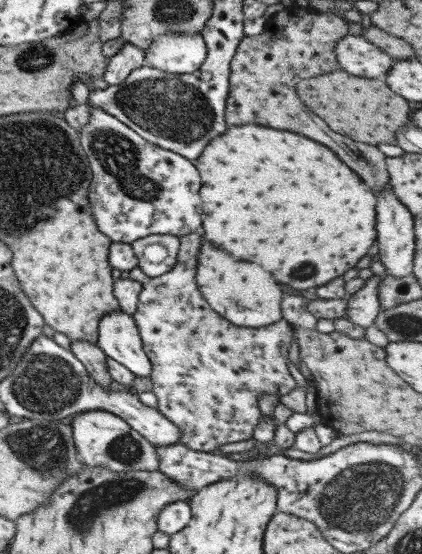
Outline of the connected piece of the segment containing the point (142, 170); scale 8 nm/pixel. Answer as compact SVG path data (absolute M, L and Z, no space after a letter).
M99 106L92 107L89 111L88 122L79 130L79 137L93 174L88 200L92 202L92 214L96 218L98 230L106 234L111 243L125 244L154 234L172 234L180 238L198 230L202 224L202 200L198 196L202 182L194 164L190 164L190 160L186 160L181 154L144 140Z

